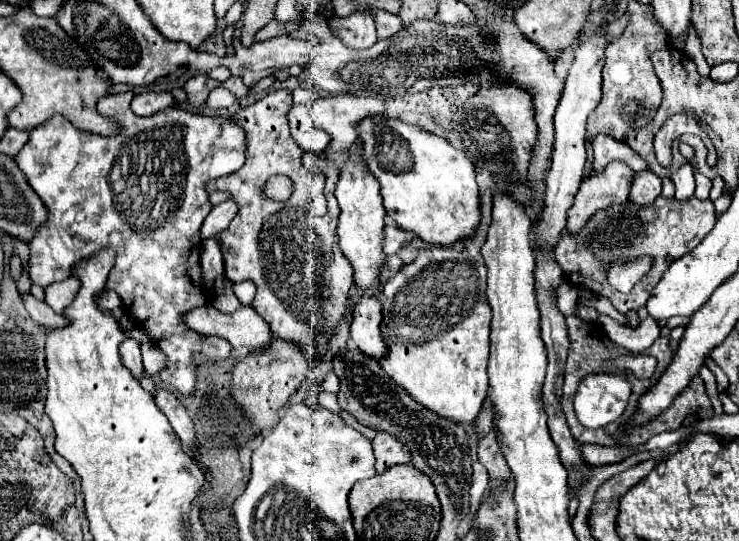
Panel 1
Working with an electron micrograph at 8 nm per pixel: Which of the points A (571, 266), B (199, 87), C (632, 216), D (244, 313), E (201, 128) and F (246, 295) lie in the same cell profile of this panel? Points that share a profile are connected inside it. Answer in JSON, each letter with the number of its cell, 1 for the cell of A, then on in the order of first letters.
{"A":1,"B":2,"C":1,"D":3,"E":4,"F":5}

